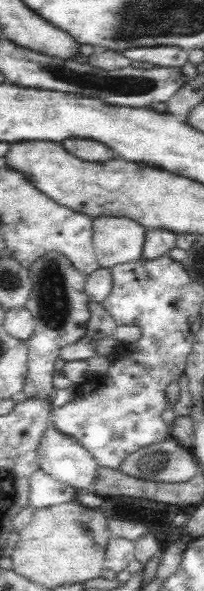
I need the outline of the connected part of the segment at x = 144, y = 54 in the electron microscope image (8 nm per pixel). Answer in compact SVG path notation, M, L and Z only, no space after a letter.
M147 46L131 48L120 54L129 57L132 61L151 62L155 66L182 67L188 58L187 52L179 46Z

